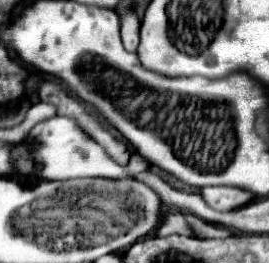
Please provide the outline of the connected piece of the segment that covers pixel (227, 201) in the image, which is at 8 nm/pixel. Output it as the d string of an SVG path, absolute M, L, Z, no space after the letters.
M203 187L201 195L213 209L219 209L219 211L237 209L253 199L253 193L247 193L245 189L235 189L235 187Z

